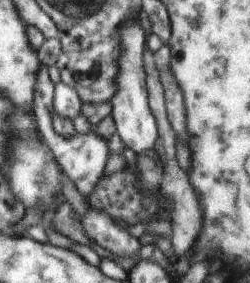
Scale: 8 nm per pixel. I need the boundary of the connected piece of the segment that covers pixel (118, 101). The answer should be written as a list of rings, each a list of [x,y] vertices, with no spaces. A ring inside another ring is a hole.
[[[138,16],[125,22],[125,30],[121,30],[121,42],[125,42],[125,54],[121,54],[121,70],[116,78],[119,89],[113,94],[111,116],[116,124],[116,133],[127,148],[133,152],[149,152],[158,138],[155,117],[147,104],[146,74],[143,70],[143,52],[145,52],[145,30]]]

